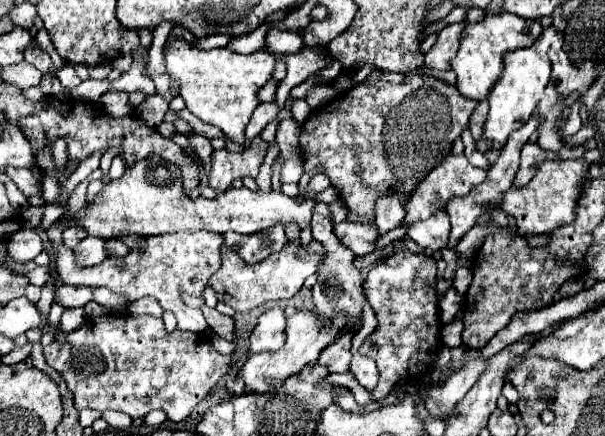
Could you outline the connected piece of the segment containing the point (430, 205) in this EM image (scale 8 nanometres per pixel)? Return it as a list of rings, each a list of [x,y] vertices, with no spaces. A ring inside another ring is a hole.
[[[461,153],[461,155],[447,155],[447,157],[419,183],[419,189],[415,189],[415,193],[411,193],[411,197],[409,197],[409,201],[407,201],[405,225],[411,225],[411,223],[415,223],[415,221],[423,221],[423,219],[431,217],[435,211],[443,209],[451,197],[467,195],[467,193],[471,191],[471,187],[477,185],[477,183],[481,183],[485,177],[487,177],[487,169],[483,169],[483,167],[473,167],[463,153]]]

